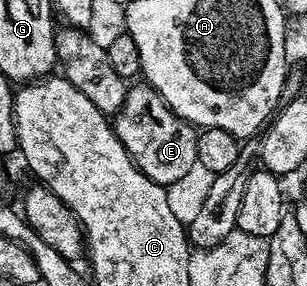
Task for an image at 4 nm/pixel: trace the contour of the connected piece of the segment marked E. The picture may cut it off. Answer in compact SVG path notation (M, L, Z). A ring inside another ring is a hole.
M145 82L131 85L125 96L124 113L113 121L114 132L127 148L134 164L146 177L162 187L180 180L198 162L198 132L180 119L153 87Z

